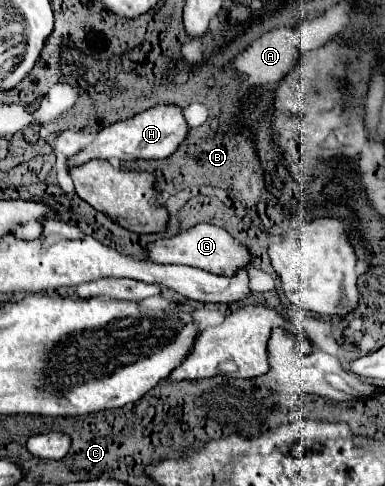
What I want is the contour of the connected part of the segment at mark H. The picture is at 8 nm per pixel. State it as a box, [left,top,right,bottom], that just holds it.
[67,106,187,170]

